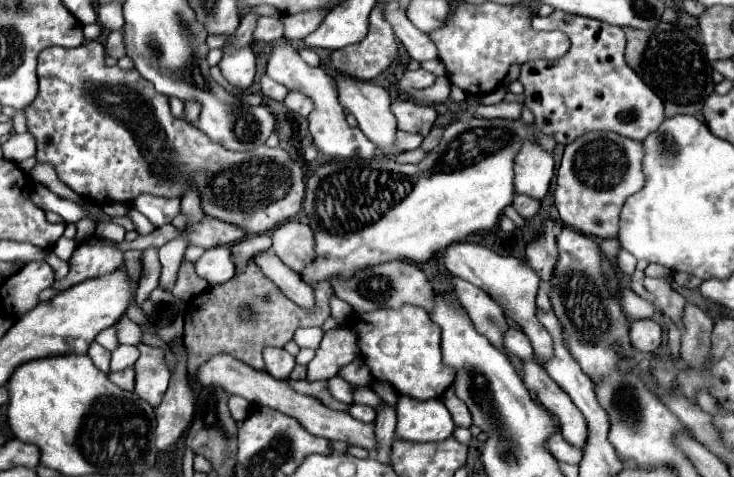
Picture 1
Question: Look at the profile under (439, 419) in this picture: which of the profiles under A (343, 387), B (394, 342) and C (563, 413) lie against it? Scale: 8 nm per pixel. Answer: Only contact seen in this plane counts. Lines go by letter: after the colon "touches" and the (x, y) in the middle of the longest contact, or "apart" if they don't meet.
A: apart
B: touches (418, 399)
C: apart

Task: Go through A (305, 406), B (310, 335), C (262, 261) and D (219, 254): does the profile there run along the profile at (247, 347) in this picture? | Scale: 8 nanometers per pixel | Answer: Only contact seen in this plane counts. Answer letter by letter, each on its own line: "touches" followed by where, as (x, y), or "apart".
A: touches (229, 355)
B: touches (305, 327)
C: touches (283, 292)
D: touches (227, 280)

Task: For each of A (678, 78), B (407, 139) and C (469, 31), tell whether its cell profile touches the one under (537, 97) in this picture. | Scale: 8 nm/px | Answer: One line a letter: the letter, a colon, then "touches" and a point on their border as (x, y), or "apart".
A: touches (639, 74)
B: apart
C: touches (548, 30)

